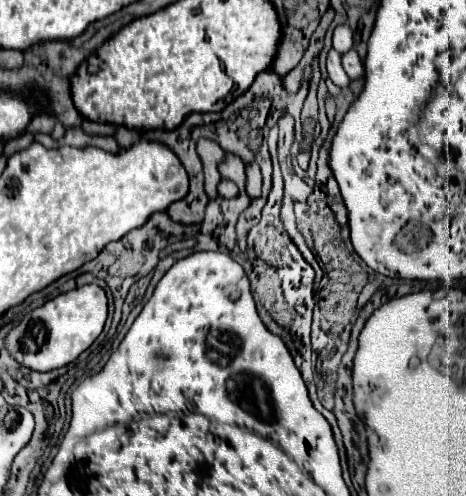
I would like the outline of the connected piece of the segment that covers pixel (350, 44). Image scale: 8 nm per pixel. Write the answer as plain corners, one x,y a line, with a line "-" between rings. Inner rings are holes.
342,24
334,30
334,50
338,54
346,54
348,50
354,48
354,40
352,40
352,30
348,28
348,24

